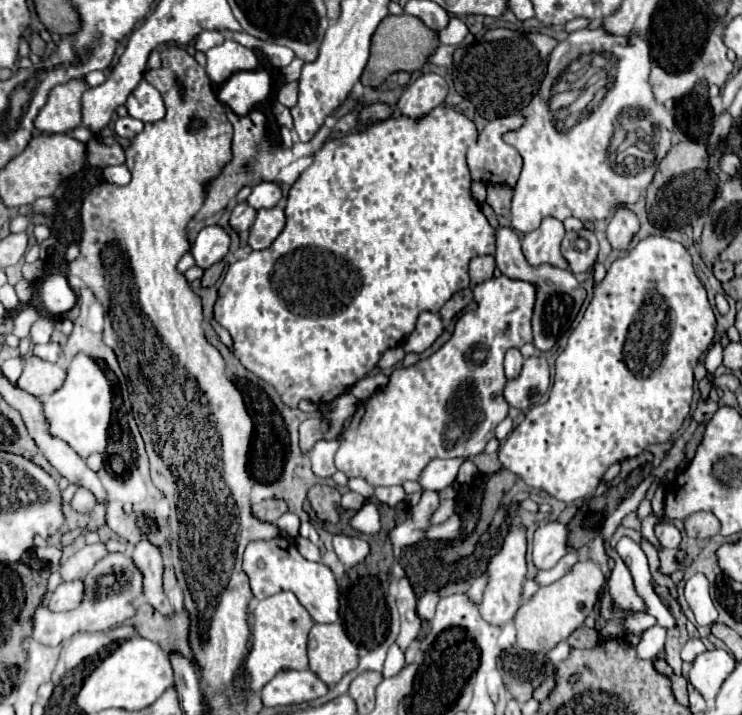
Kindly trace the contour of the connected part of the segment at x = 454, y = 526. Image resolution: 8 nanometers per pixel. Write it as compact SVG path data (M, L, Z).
M454 512L446 522L430 528L428 538L432 538L432 540L456 540L460 534L460 526L462 526L460 516Z

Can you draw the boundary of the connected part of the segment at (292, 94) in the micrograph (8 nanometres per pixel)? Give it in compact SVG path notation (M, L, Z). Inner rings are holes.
M290 82L290 84L284 84L278 92L278 102L284 104L286 108L294 108L296 106L296 96L298 96L298 84L296 82Z

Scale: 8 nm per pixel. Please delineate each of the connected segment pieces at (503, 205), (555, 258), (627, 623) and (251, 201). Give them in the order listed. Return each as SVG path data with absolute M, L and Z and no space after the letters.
M490 184L486 202L494 208L494 212L510 212L512 190L508 186L502 186L502 184Z
M546 218L544 226L536 228L534 232L528 232L522 240L524 256L532 266L536 264L552 264L558 268L568 268L564 264L564 258L560 256L560 242L564 236L564 226L556 218Z
M636 612L636 614L626 614L622 620L622 626L626 630L626 634L630 636L640 636L644 630L648 630L650 626L656 624L656 618L646 614L646 612Z
M262 182L262 184L254 186L254 190L252 190L252 194L248 196L246 202L254 210L260 210L260 208L276 206L280 198L282 198L282 192L280 192L280 188L274 182Z

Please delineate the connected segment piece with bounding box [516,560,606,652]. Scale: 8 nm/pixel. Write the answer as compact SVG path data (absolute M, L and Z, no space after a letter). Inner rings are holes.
M582 560L576 562L572 570L560 580L538 588L538 592L516 612L518 646L528 652L548 652L558 642L566 640L578 626L584 624L586 616L594 610L604 584L606 576L600 570L600 566L592 560Z

